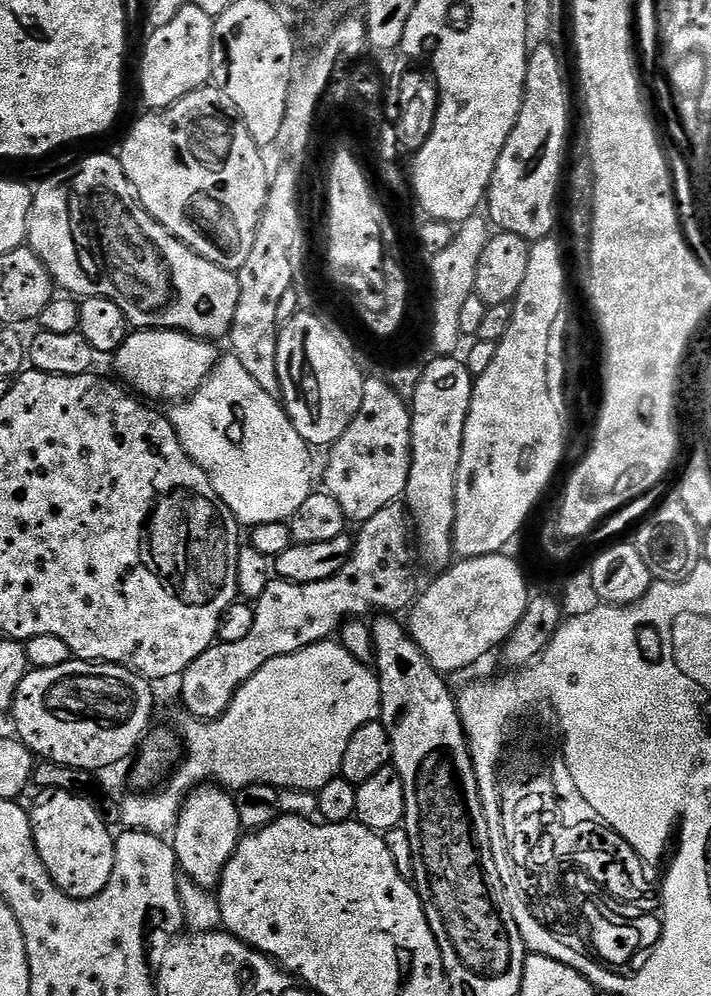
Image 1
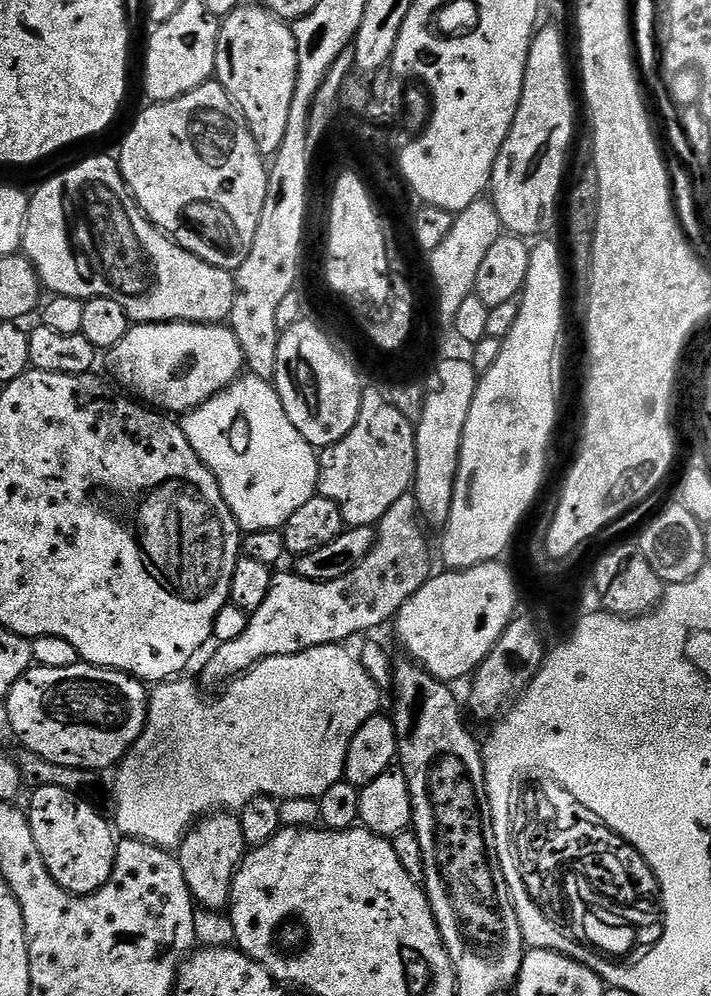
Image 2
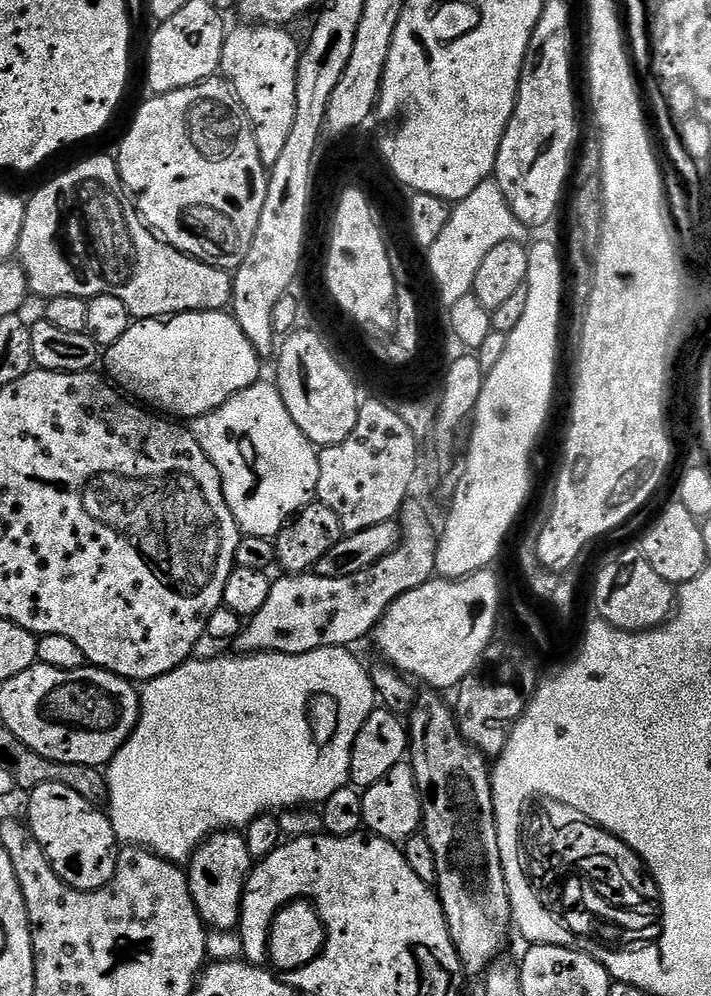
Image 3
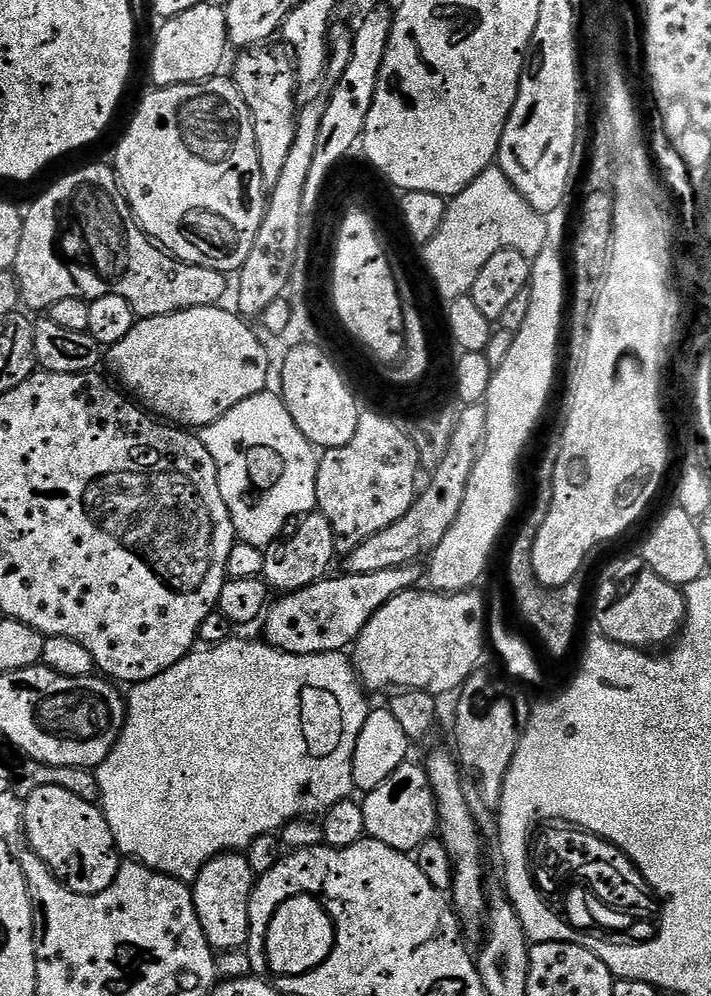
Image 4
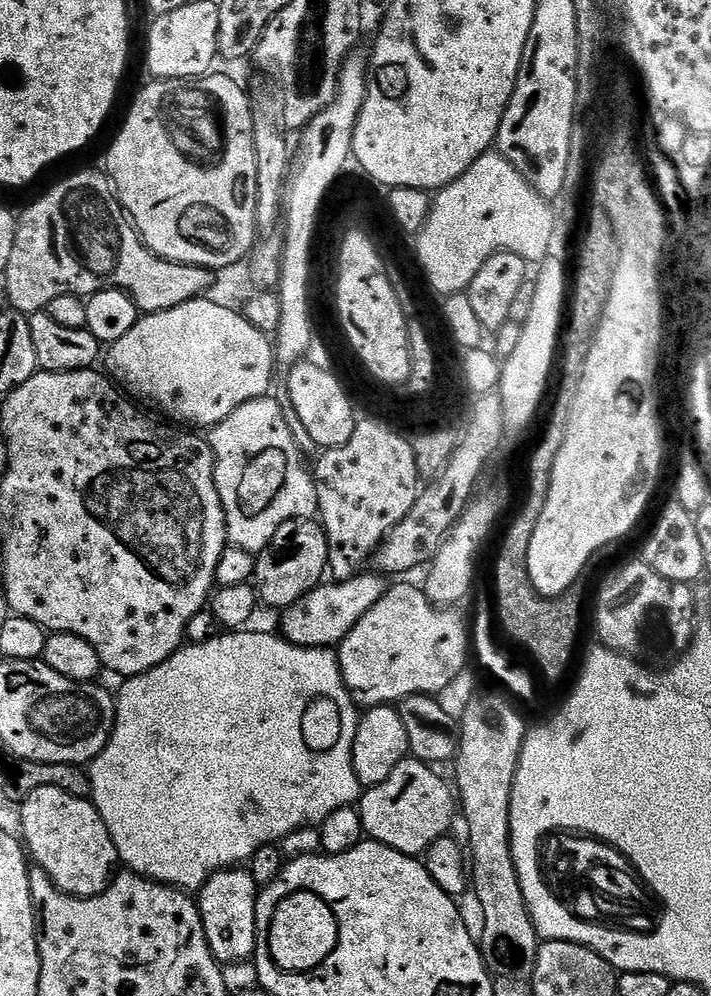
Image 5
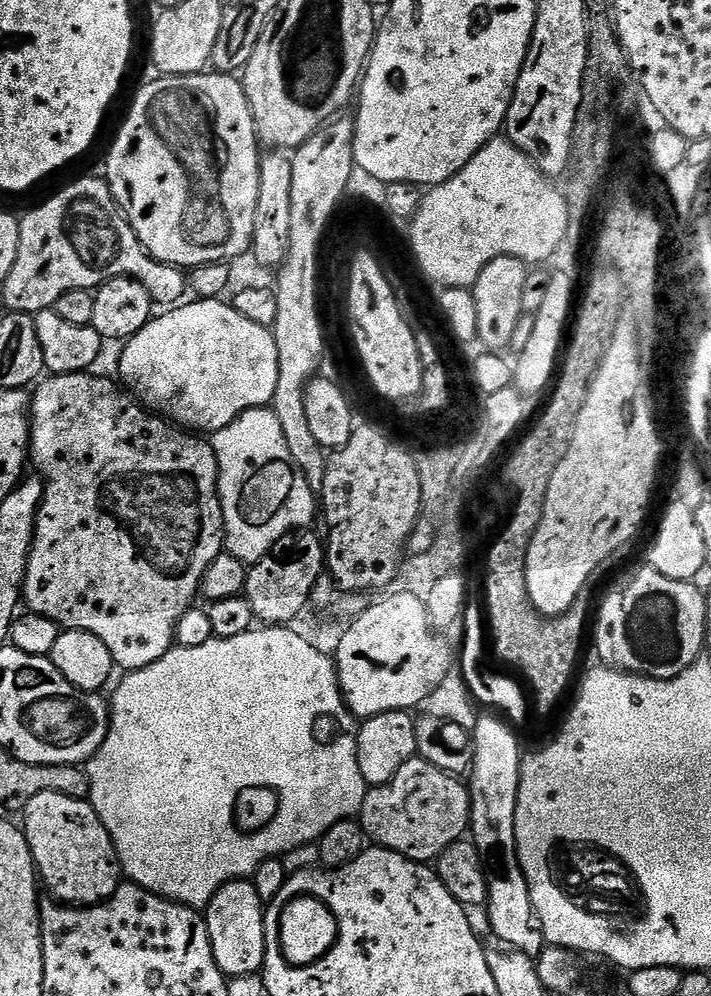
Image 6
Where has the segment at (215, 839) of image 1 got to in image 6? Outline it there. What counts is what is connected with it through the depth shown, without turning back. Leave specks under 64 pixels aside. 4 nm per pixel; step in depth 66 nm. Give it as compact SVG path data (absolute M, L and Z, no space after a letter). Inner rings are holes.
M251 879L231 880L214 894L206 911L204 921L210 934L210 946L214 962L225 977L254 976L264 967L264 947L266 930L264 929L265 901L258 898Z

